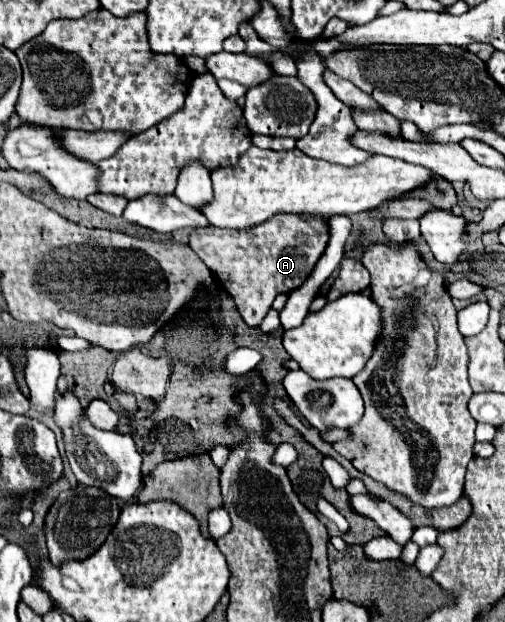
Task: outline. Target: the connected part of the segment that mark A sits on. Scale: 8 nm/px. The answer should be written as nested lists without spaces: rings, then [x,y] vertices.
[[[280,214],[256,228],[222,230],[194,228],[190,248],[200,256],[208,270],[224,284],[224,290],[238,304],[238,312],[248,326],[258,326],[278,294],[298,288],[320,258],[320,218]]]

